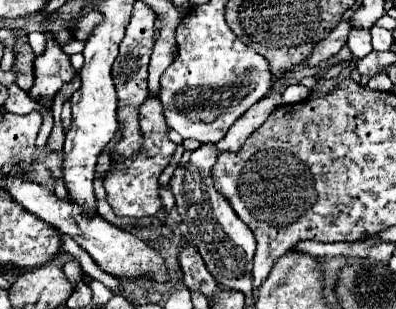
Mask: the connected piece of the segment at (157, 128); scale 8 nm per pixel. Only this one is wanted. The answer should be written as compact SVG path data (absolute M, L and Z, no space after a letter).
M148 97L144 105L140 107L140 127L144 135L144 145L142 153L130 157L130 159L114 159L114 171L104 179L104 189L106 189L106 201L110 203L114 215L118 217L152 217L160 207L160 197L158 197L158 177L164 171L164 167L170 163L176 143L172 143L166 135L168 125L162 115L162 105L156 97Z

